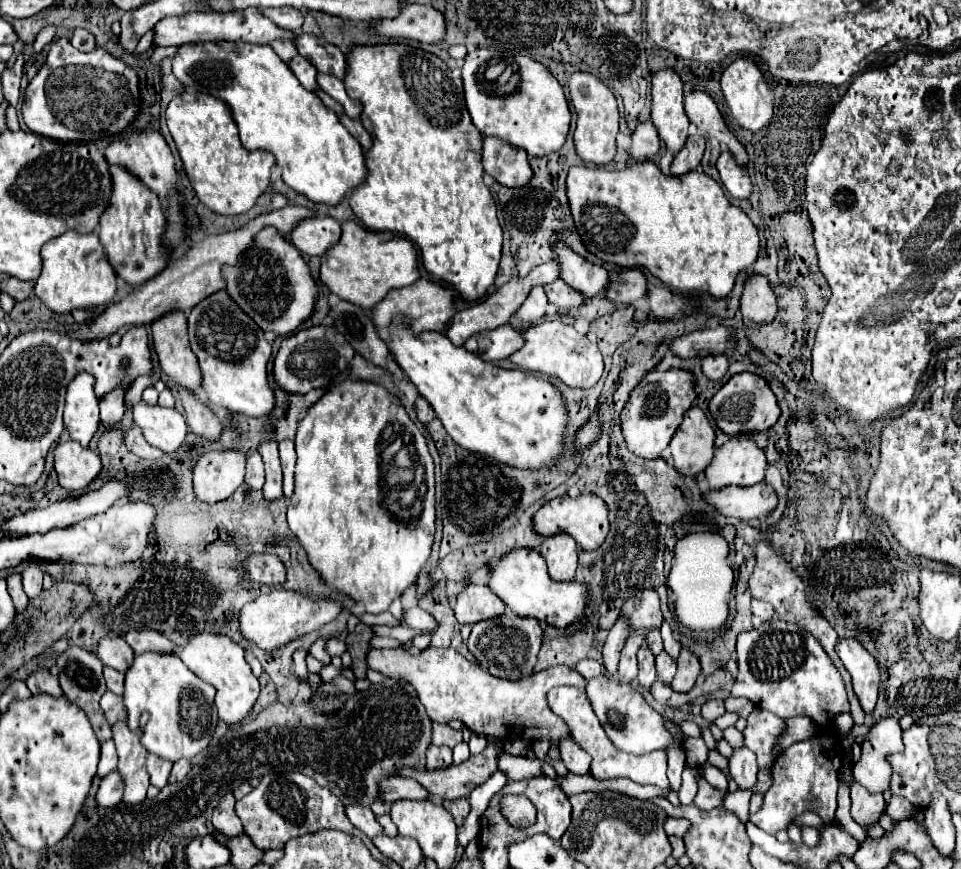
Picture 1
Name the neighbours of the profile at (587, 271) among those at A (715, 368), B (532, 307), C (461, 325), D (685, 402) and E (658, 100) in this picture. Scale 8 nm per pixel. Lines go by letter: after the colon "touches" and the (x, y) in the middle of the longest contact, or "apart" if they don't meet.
A: apart
B: apart
C: touches (558, 267)
D: apart
E: apart

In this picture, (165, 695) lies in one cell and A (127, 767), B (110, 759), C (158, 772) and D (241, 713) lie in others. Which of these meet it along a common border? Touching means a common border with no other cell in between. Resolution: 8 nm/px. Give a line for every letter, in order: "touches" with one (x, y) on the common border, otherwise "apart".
A: touches (139, 736)
B: apart
C: touches (160, 757)
D: touches (205, 682)

